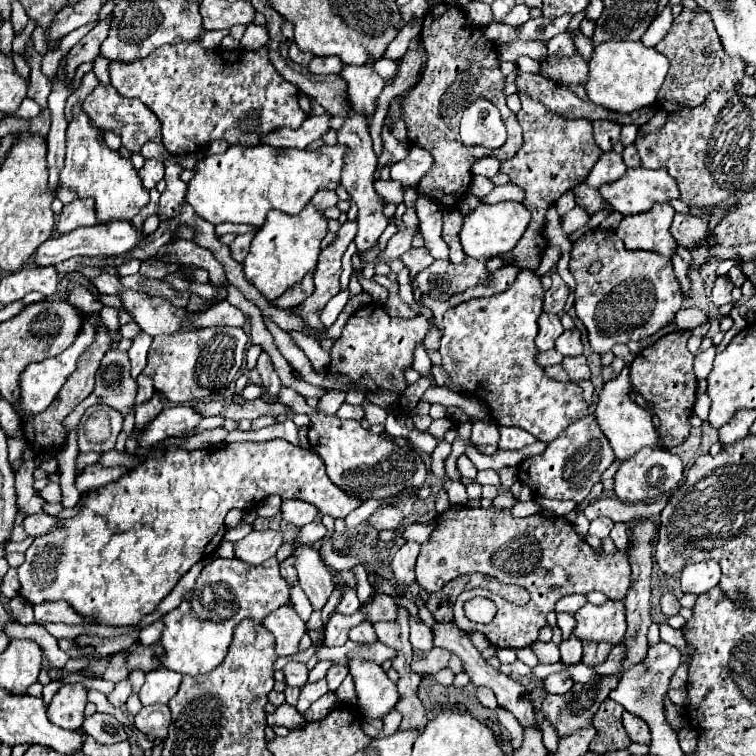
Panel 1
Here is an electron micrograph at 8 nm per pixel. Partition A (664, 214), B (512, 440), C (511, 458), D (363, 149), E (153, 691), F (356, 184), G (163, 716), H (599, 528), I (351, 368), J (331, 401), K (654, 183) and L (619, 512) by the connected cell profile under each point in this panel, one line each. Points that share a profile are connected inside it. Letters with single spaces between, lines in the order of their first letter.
A
B
C
D F
E
G
H
I
J
K
L

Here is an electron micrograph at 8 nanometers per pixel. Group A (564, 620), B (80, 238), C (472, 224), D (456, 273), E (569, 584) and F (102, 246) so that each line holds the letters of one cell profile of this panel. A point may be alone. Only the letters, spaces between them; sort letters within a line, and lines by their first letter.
A
B F
C
D
E

